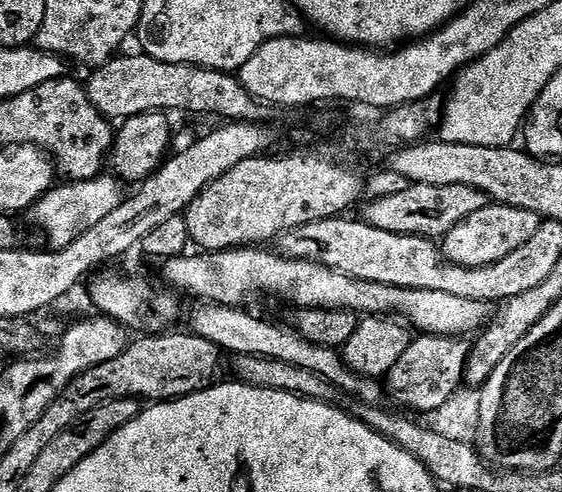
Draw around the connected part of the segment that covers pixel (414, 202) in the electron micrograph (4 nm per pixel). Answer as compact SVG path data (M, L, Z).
M411 185L399 195L379 197L368 202L363 219L371 227L379 231L392 233L408 233L430 239L444 239L463 219L475 215L475 211L483 211L491 203L491 199L483 191L475 191L475 187L431 187L430 185Z

